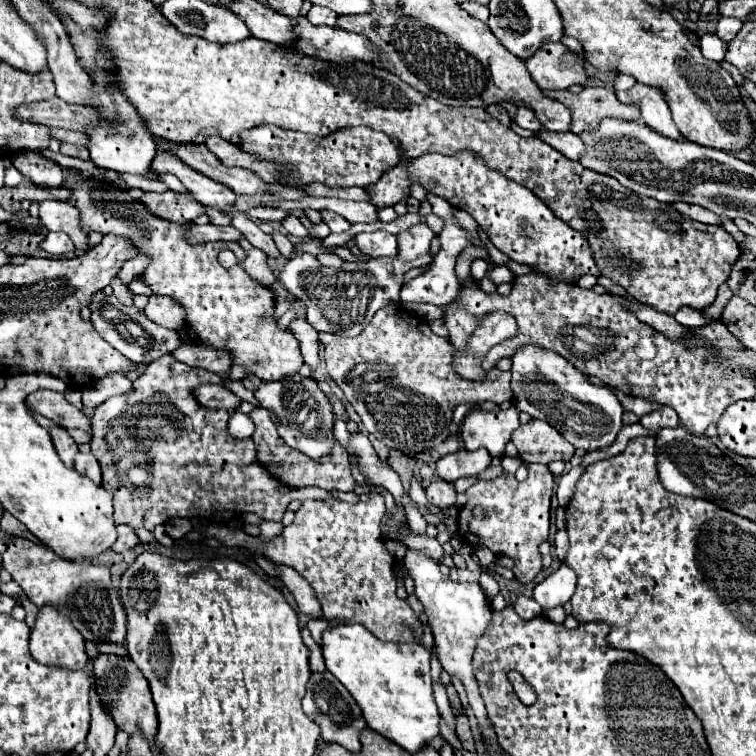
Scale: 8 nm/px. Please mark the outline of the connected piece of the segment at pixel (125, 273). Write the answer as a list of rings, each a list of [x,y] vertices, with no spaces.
[[[144,253],[136,255],[136,259],[130,259],[130,261],[124,263],[124,267],[118,273],[118,279],[122,279],[124,283],[132,283],[136,277],[140,277],[144,273],[148,263],[150,263],[148,255],[144,255]]]

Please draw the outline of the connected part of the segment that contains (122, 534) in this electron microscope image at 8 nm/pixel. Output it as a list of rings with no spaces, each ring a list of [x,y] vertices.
[[[120,525],[120,527],[118,527],[118,539],[116,539],[116,543],[112,545],[112,551],[122,553],[122,551],[126,551],[126,549],[134,549],[138,543],[140,543],[140,539],[138,539],[138,535],[134,533],[134,529],[132,529],[132,527],[126,527],[126,525]]]

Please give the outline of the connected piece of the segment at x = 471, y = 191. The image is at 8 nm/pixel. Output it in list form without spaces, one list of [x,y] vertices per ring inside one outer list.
[[[456,153],[452,157],[422,155],[418,159],[410,159],[408,163],[398,163],[388,169],[376,185],[366,187],[364,191],[370,195],[368,201],[376,209],[382,209],[410,197],[412,183],[420,183],[426,191],[444,197],[452,207],[470,213],[498,251],[516,263],[530,265],[534,273],[548,277],[552,283],[574,285],[582,275],[600,275],[588,239],[580,231],[558,219],[530,189],[504,179],[502,173],[488,169],[470,153]]]

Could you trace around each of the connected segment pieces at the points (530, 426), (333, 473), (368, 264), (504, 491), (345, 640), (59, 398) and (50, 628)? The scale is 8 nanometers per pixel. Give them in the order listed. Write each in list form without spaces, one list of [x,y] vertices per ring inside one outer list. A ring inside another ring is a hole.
[[[532,419],[512,433],[512,443],[524,463],[550,463],[570,461],[574,447],[546,421]]]
[[[262,407],[254,409],[250,413],[254,425],[256,425],[256,431],[252,435],[256,447],[258,447],[258,461],[262,463],[262,467],[266,467],[270,471],[272,477],[276,477],[278,481],[286,483],[286,485],[292,485],[292,487],[306,487],[306,485],[314,485],[314,487],[320,487],[320,489],[326,489],[326,491],[352,491],[356,481],[352,479],[352,473],[350,473],[350,459],[348,459],[348,453],[346,449],[340,445],[340,443],[334,443],[334,453],[332,457],[328,459],[322,459],[322,461],[312,461],[310,457],[302,455],[300,451],[288,447],[284,443],[284,439],[276,433],[276,427],[272,425],[270,421],[270,413]]]
[[[426,223],[414,225],[402,233],[398,239],[400,253],[396,257],[382,257],[382,259],[368,259],[368,261],[354,261],[344,263],[340,269],[330,269],[318,263],[318,259],[310,253],[294,255],[286,261],[284,269],[280,271],[278,281],[296,295],[300,301],[314,301],[314,311],[306,311],[306,321],[324,333],[336,333],[342,337],[356,337],[366,325],[372,321],[374,313],[388,303],[398,301],[398,293],[404,285],[404,275],[412,267],[430,265],[434,255],[430,253],[430,241],[434,233],[428,229]]]
[[[528,465],[528,479],[516,481],[514,475],[502,473],[490,481],[478,481],[466,491],[466,505],[458,515],[458,535],[472,547],[488,547],[496,555],[506,555],[514,561],[514,575],[522,583],[530,583],[542,569],[538,545],[548,539],[550,497],[554,475],[546,465]],[[474,507],[484,509],[484,517],[474,517]]]
[[[340,625],[322,633],[322,655],[326,669],[350,691],[370,729],[410,753],[420,751],[432,737],[440,735],[440,715],[430,679],[430,653],[420,643],[386,643],[362,625]]]
[[[36,391],[32,395],[28,395],[28,407],[32,407],[34,411],[38,411],[40,415],[48,417],[50,421],[54,421],[60,427],[66,429],[86,429],[90,431],[90,419],[86,415],[82,415],[74,405],[70,405],[62,393],[56,391]]]
[[[46,605],[40,609],[30,635],[30,653],[36,661],[62,669],[84,669],[88,655],[80,631],[68,617]]]

